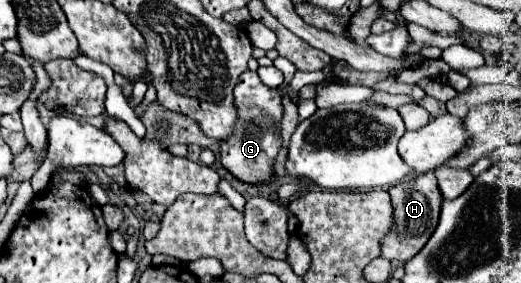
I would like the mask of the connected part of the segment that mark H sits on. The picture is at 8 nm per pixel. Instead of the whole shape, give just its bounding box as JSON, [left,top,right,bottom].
[381,171,443,263]

